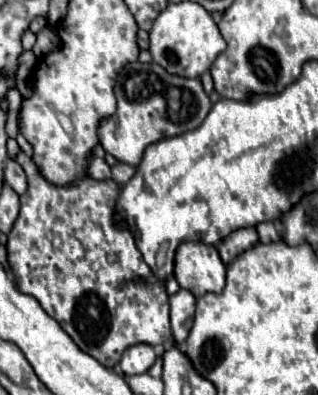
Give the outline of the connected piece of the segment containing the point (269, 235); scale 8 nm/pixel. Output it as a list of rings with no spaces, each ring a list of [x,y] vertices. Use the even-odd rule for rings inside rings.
[[[266,221],[266,223],[258,223],[256,229],[258,229],[258,233],[260,233],[260,241],[262,241],[262,243],[270,243],[270,241],[274,243],[274,241],[280,239],[280,235],[278,235],[274,223],[270,223],[270,221]]]

